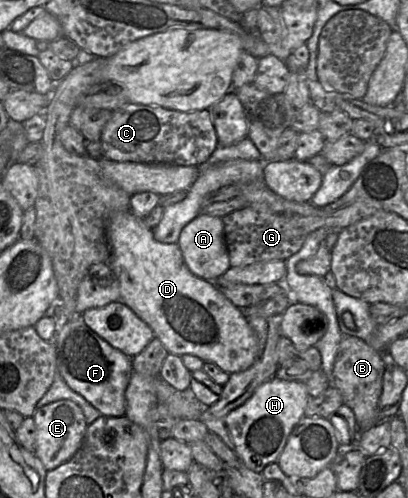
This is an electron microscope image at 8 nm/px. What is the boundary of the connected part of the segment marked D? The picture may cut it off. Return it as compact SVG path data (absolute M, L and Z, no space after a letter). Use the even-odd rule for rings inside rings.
M131 210L110 215L106 238L110 248L108 264L119 282L120 300L149 325L169 353L197 356L230 374L244 371L256 361L260 355L258 338L242 310L228 300L212 281L199 278L189 270L177 243L157 241L152 229Z

